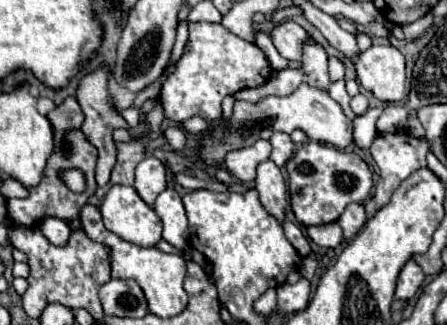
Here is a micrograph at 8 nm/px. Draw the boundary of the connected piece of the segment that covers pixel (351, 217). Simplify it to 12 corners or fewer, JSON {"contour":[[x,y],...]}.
{"contour":[[349,204],[337,222],[345,240],[365,224],[363,206]]}

